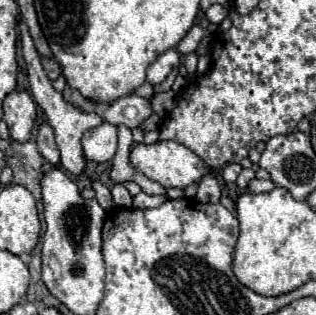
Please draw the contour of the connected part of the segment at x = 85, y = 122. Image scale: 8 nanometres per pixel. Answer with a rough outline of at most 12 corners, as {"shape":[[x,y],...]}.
{"shape":[[27,26],[21,46],[31,94],[55,130],[61,166],[87,168],[81,136],[101,120],[67,102],[45,76]]}

